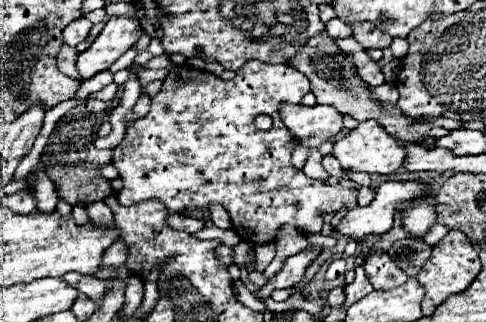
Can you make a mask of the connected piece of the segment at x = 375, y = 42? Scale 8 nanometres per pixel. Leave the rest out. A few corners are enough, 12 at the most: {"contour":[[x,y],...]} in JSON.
{"contour":[[374,23],[350,25],[364,49],[386,49],[392,37]]}

